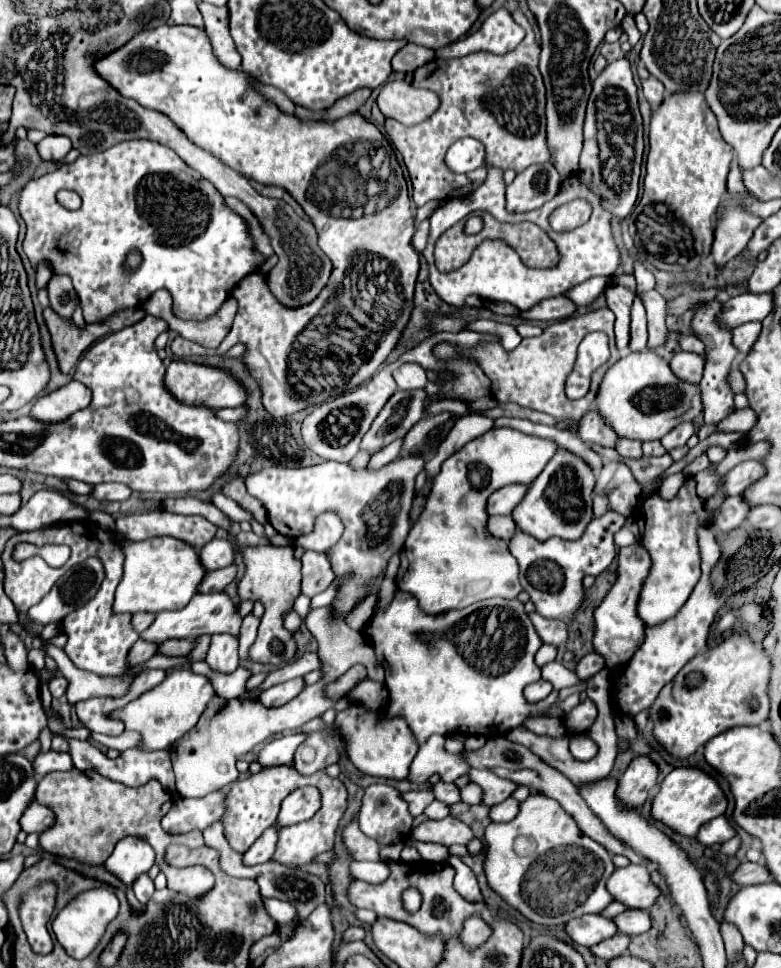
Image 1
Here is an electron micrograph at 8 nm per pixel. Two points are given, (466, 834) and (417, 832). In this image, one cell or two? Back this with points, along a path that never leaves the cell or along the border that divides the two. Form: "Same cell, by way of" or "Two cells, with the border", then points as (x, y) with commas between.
Same cell, by way of (442, 831)

